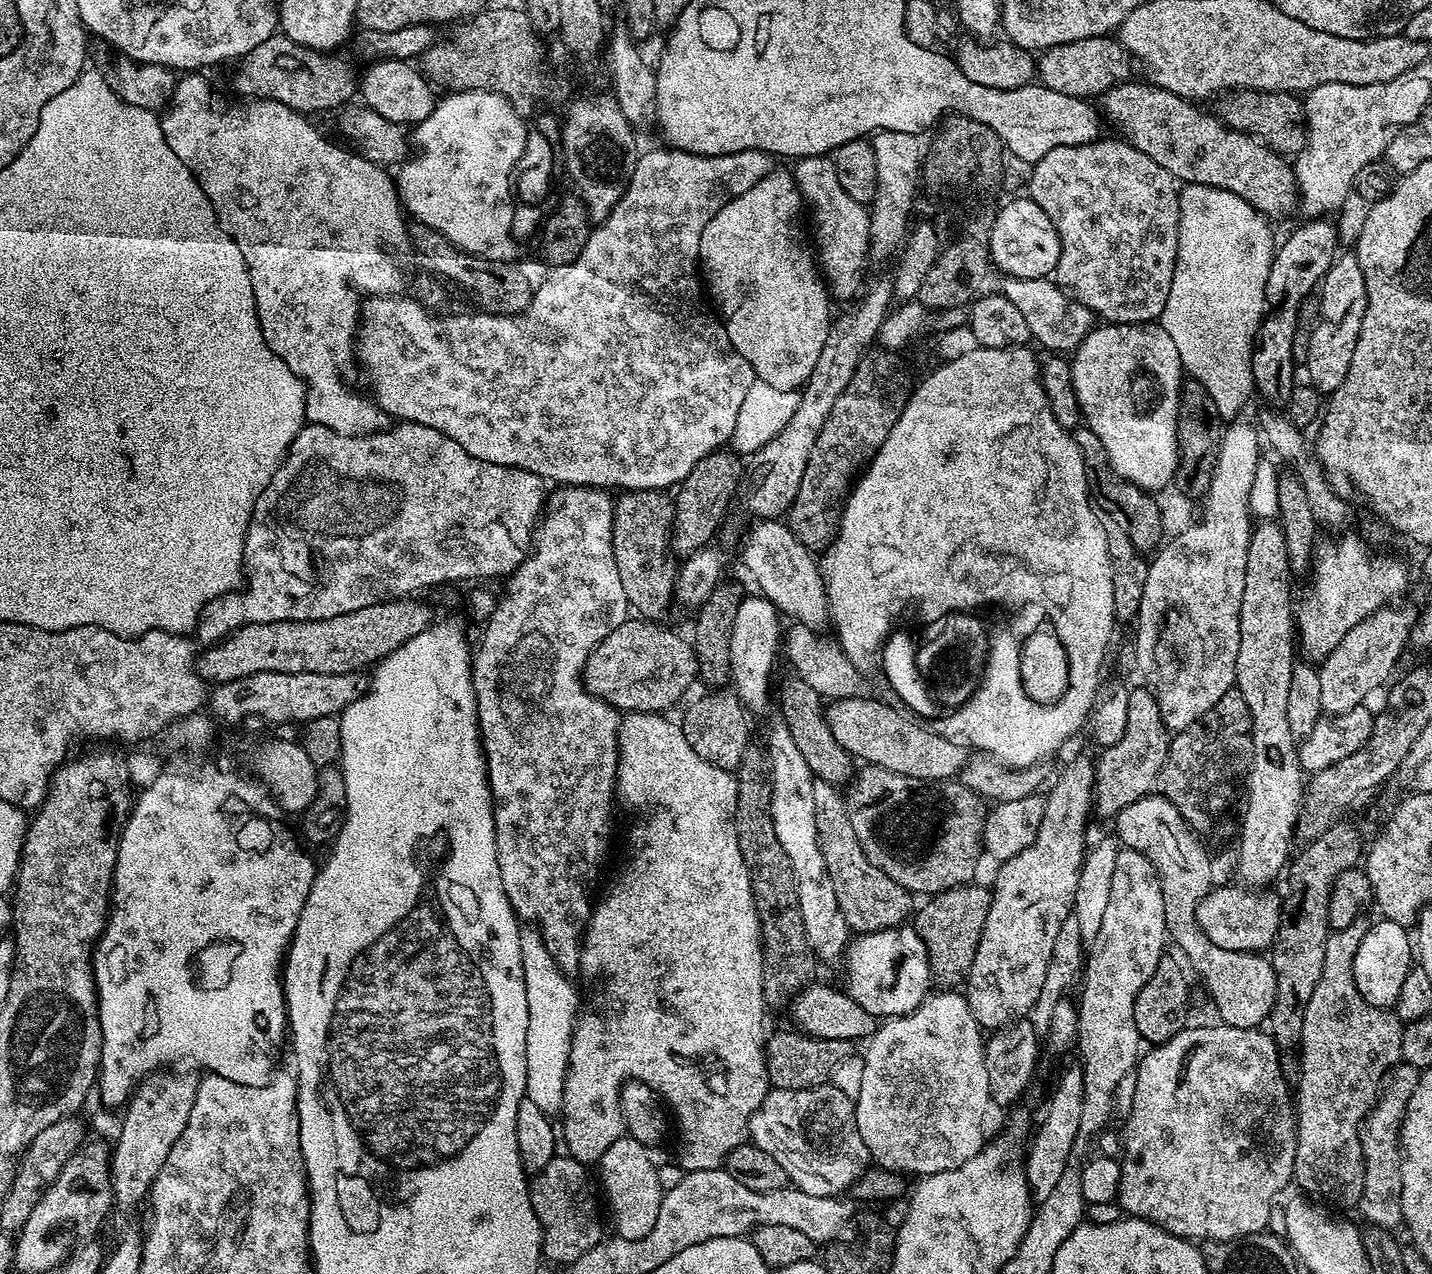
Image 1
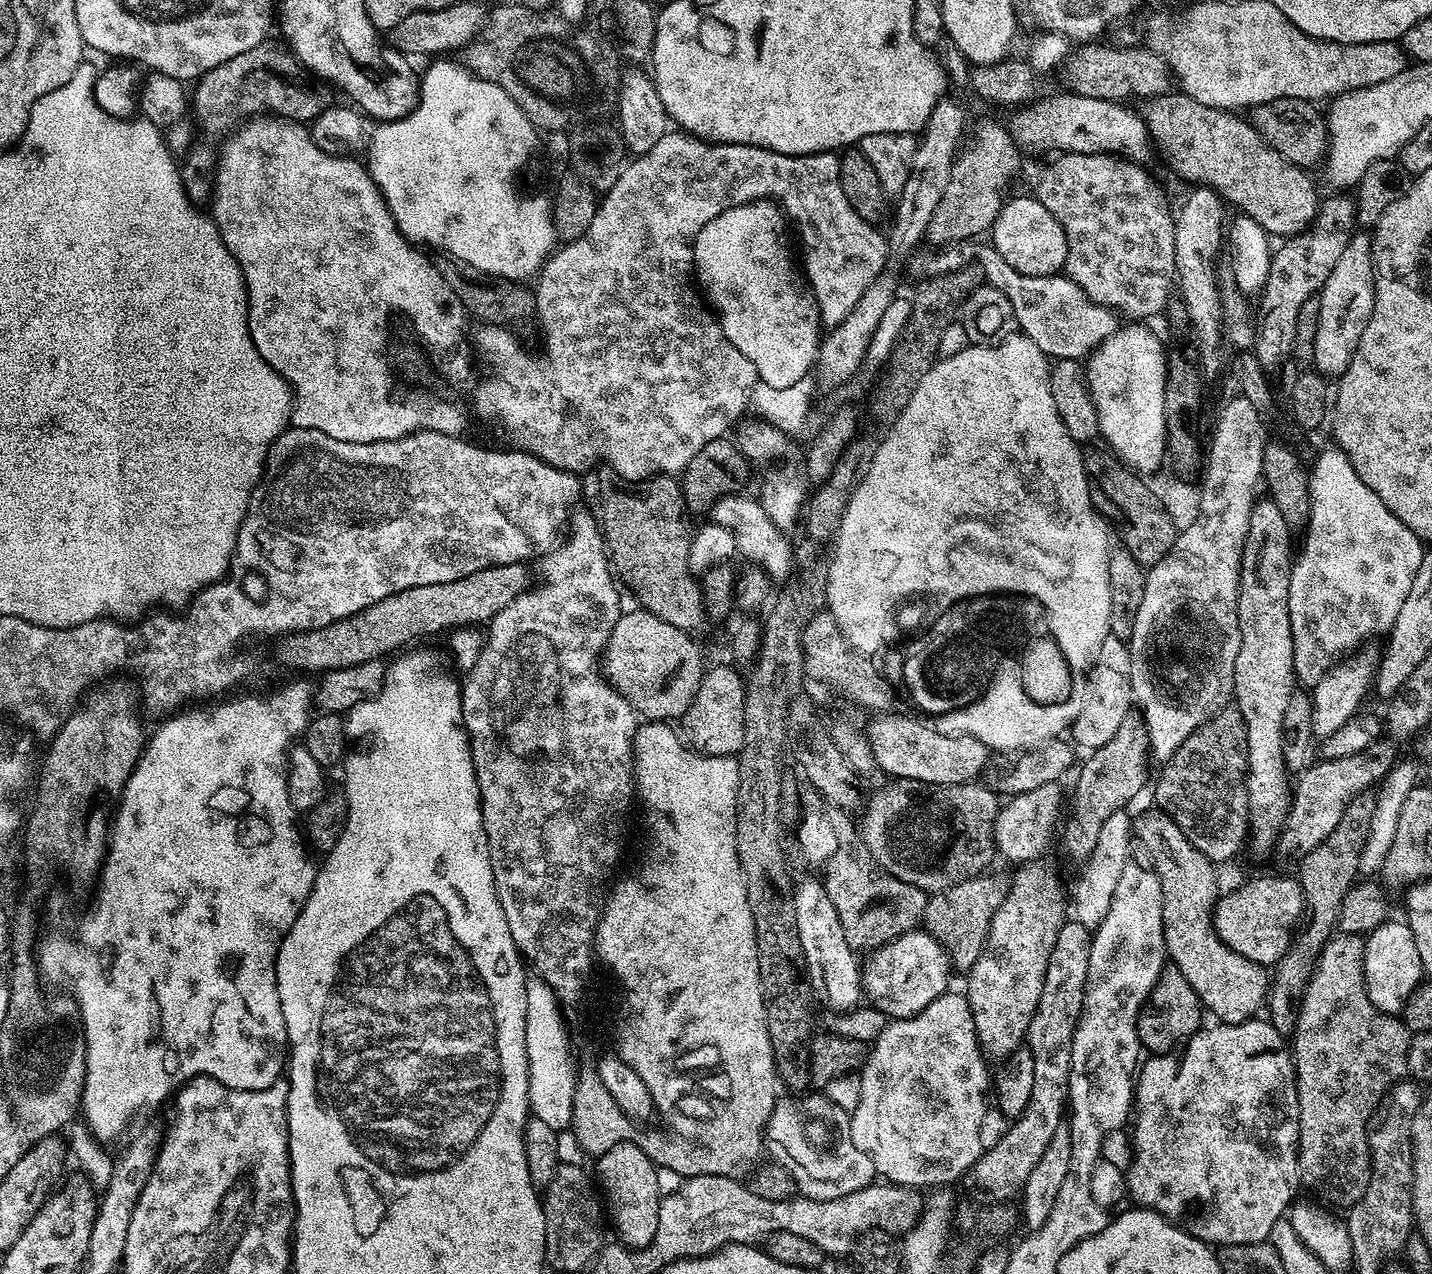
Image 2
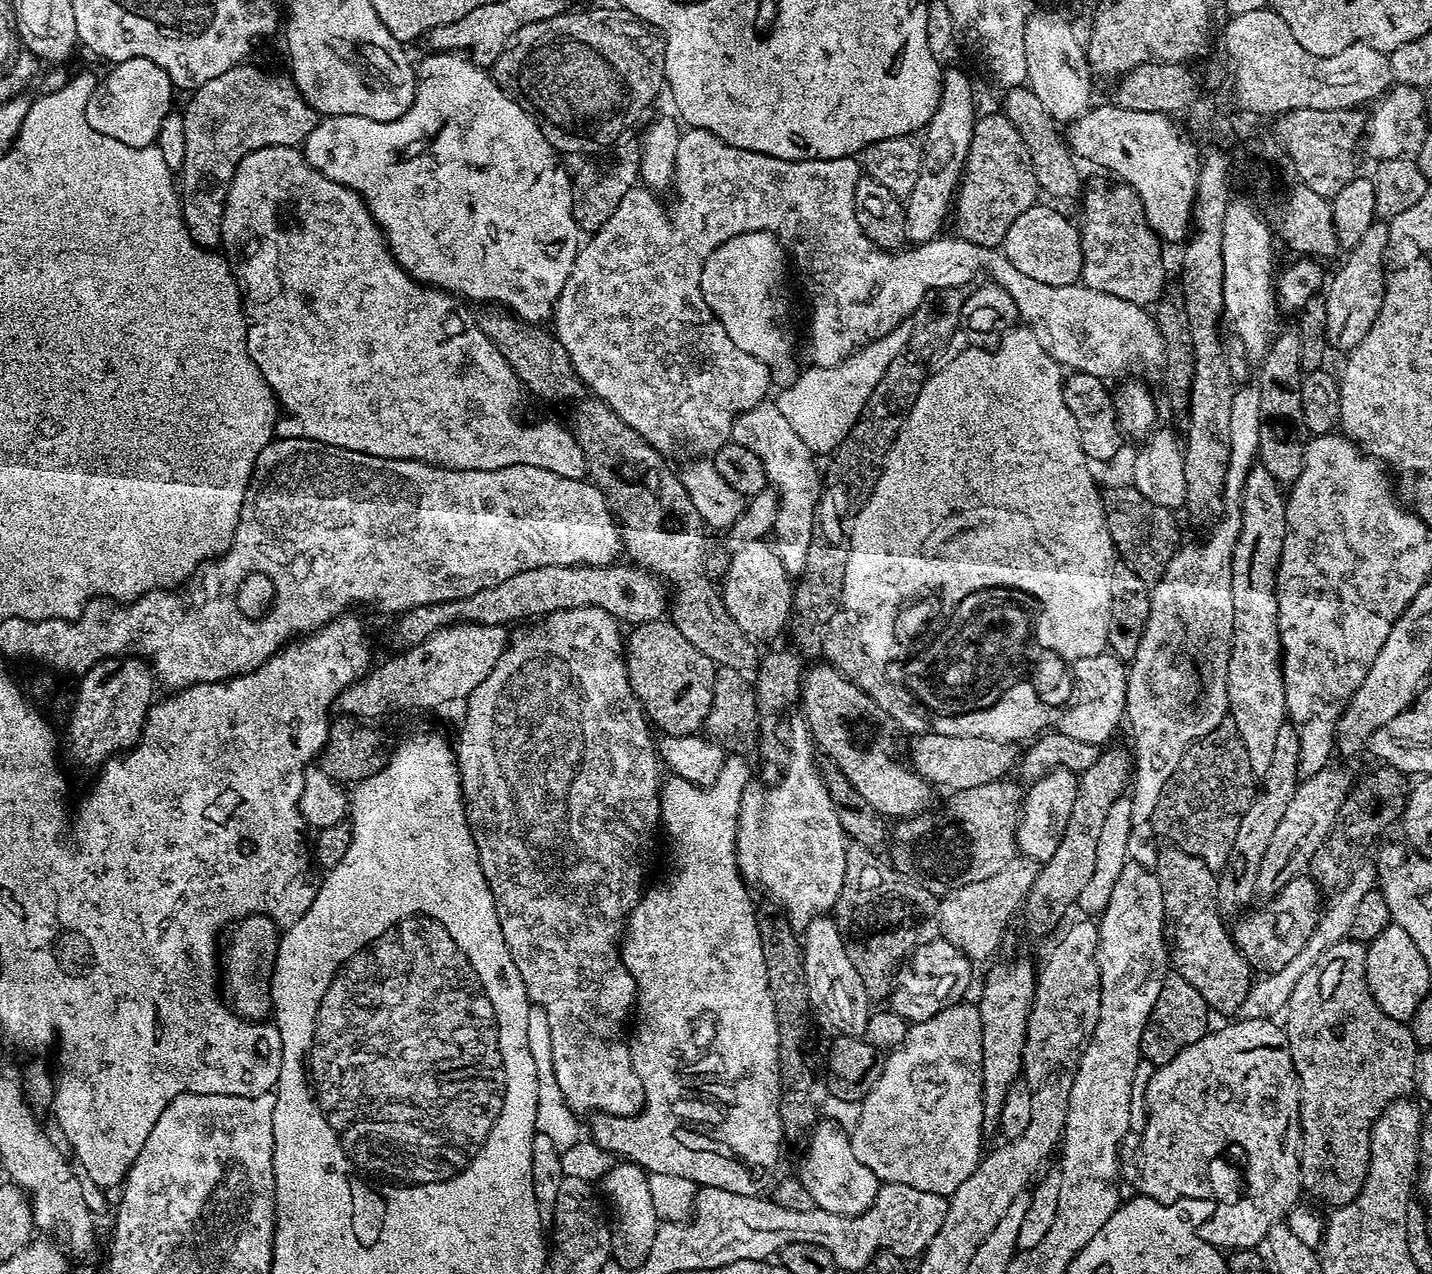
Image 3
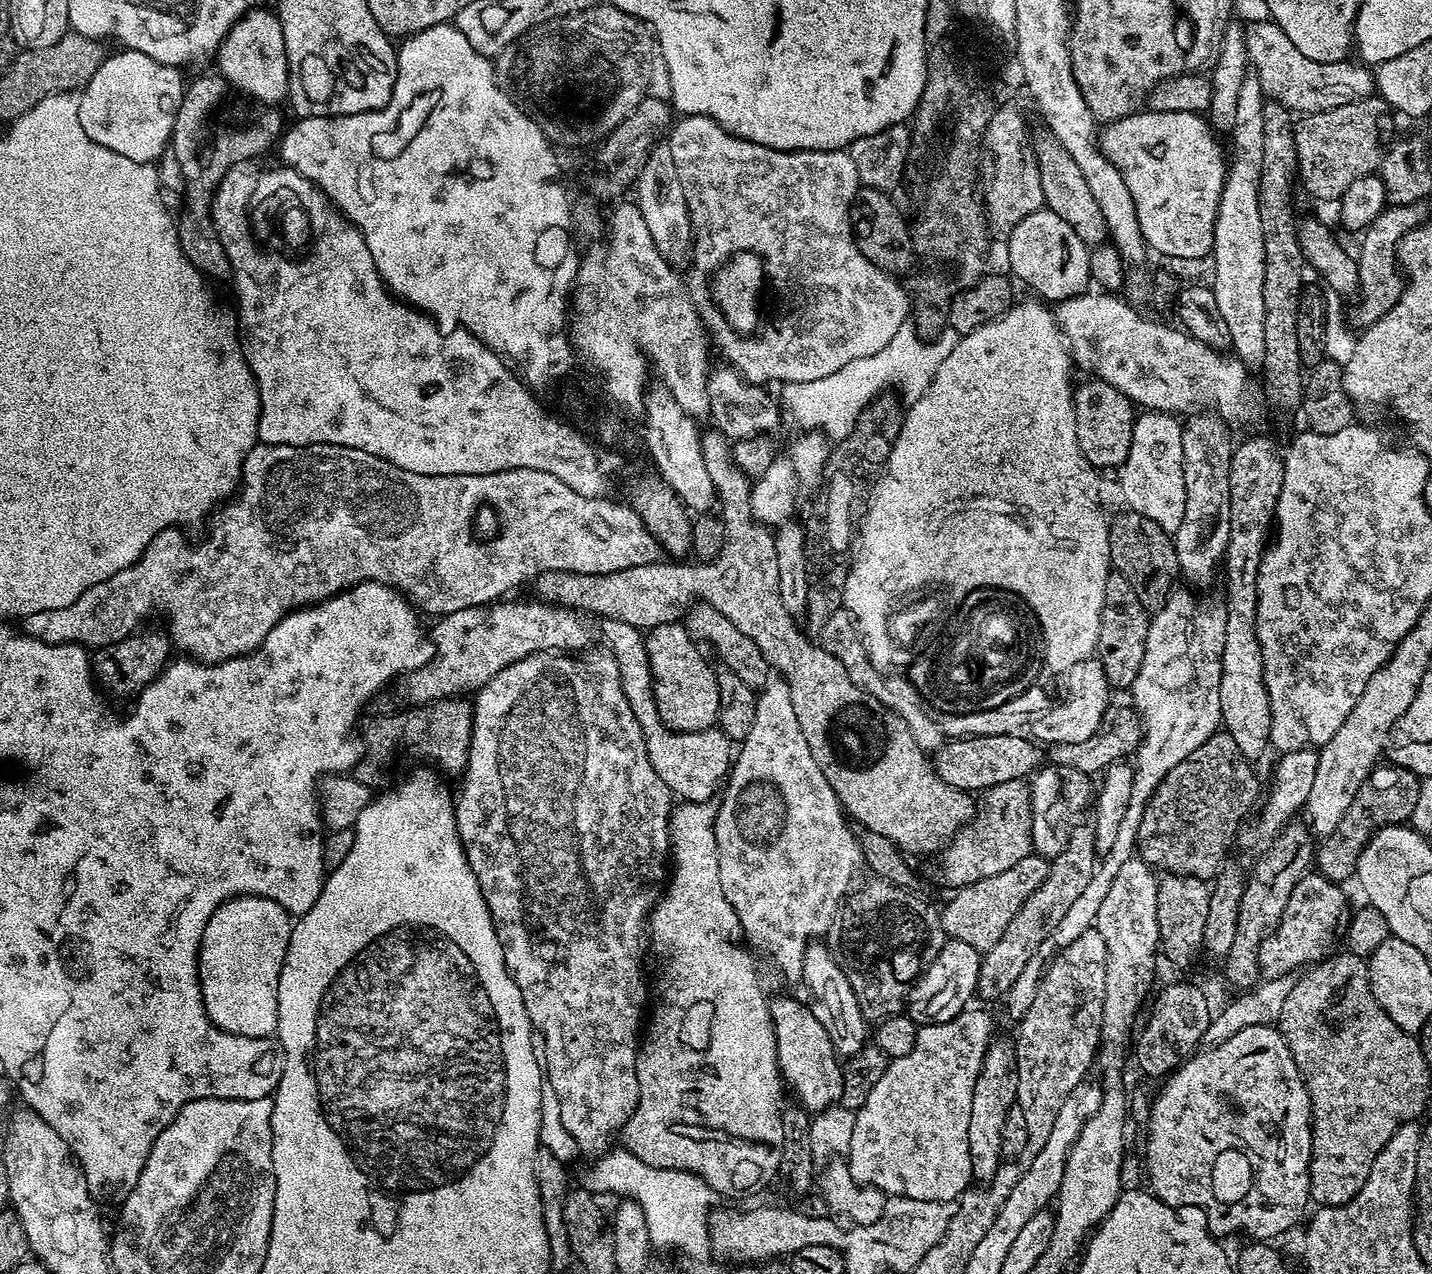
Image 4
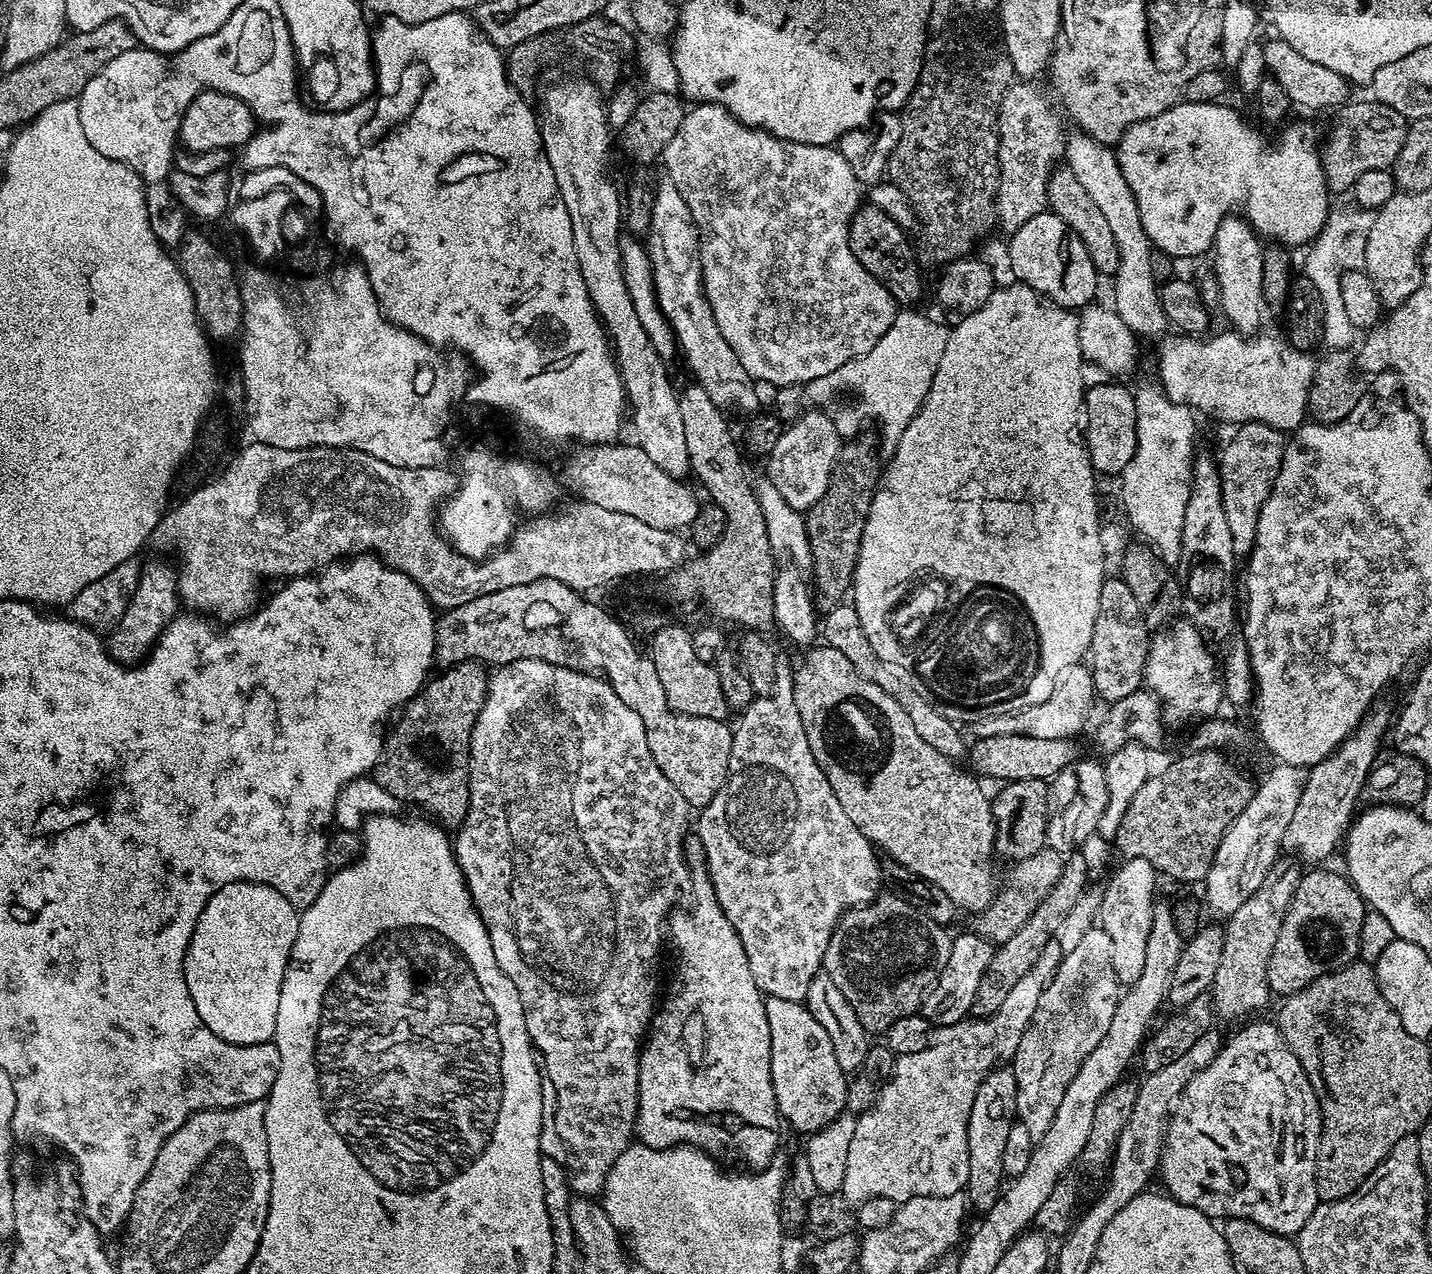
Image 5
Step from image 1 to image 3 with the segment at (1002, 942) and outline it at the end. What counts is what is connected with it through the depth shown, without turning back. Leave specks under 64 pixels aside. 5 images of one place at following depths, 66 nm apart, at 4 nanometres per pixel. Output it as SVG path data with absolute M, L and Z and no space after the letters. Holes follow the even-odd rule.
M1012 960L1009 964L993 963L984 989L978 999L980 1033L982 1034L982 1106L985 1129L995 1129L1000 1123L1006 1094L1021 1079L1024 1071L1024 1043L1028 1015L1036 993L1037 969L1028 960Z

